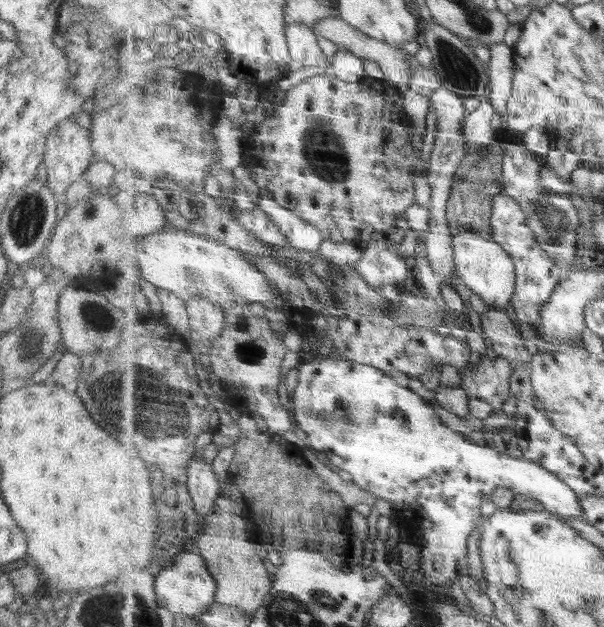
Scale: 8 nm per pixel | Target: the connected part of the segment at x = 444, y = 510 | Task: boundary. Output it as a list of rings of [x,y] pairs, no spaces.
[[[316,359],[302,360],[299,366],[299,383],[297,384],[296,393],[294,395],[294,418],[297,425],[302,428],[316,450],[328,450],[330,454],[330,460],[334,464],[338,464],[340,468],[348,470],[350,474],[354,474],[354,480],[360,484],[362,490],[368,490],[368,492],[375,494],[378,498],[383,498],[392,503],[394,510],[402,508],[406,510],[410,518],[416,516],[418,522],[421,521],[421,532],[418,535],[420,538],[420,546],[423,548],[423,560],[420,565],[420,576],[423,577],[422,584],[430,590],[444,590],[456,582],[462,576],[469,576],[470,574],[470,560],[468,559],[468,540],[472,536],[472,532],[477,528],[477,520],[482,516],[482,506],[484,506],[485,500],[489,495],[492,495],[497,488],[508,487],[513,488],[517,493],[534,497],[541,500],[545,504],[546,510],[550,512],[556,512],[563,518],[576,518],[577,516],[583,516],[583,504],[578,493],[565,481],[561,476],[558,476],[555,472],[547,469],[540,463],[531,461],[526,458],[518,458],[506,453],[500,452],[496,446],[490,446],[488,444],[482,444],[472,439],[468,439],[467,436],[460,432],[454,432],[452,428],[448,428],[440,416],[436,413],[433,407],[430,407],[429,402],[426,401],[420,394],[416,394],[414,390],[411,390],[408,386],[400,386],[400,383],[396,382],[392,376],[388,376],[382,369],[374,368],[374,365],[360,364],[356,361],[348,361],[341,359]]]

